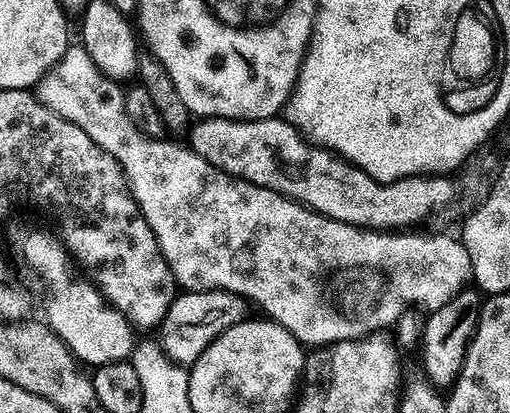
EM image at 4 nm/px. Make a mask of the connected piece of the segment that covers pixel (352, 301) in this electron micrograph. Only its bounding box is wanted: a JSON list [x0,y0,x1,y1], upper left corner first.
[36,44,474,348]

